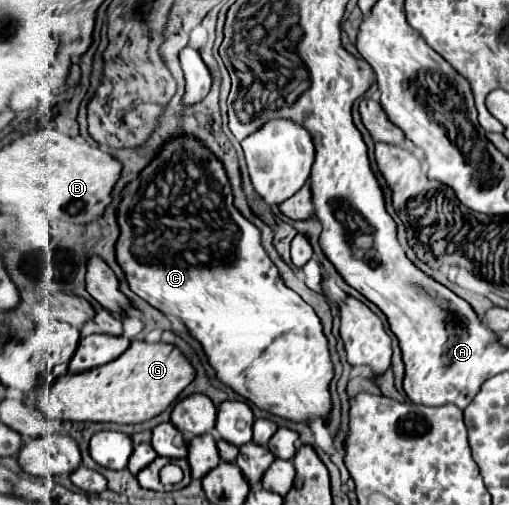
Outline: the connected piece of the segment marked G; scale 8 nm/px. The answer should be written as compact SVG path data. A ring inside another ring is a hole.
M134 340L122 358L116 358L106 366L86 370L82 374L48 374L46 382L40 388L30 390L24 400L36 400L38 408L48 420L136 424L162 414L192 380L194 368L176 346L164 342L148 344Z

